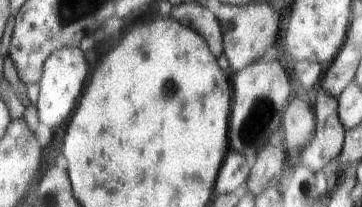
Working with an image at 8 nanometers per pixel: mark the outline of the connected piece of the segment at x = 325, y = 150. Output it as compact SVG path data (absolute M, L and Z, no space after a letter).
M323 88L319 91L315 102L315 112L317 116L317 129L314 140L306 146L304 154L302 154L301 162L304 166L308 166L315 173L322 172L330 162L341 158L346 140L346 126L340 118L340 101L339 96L332 96L330 92L326 92Z

